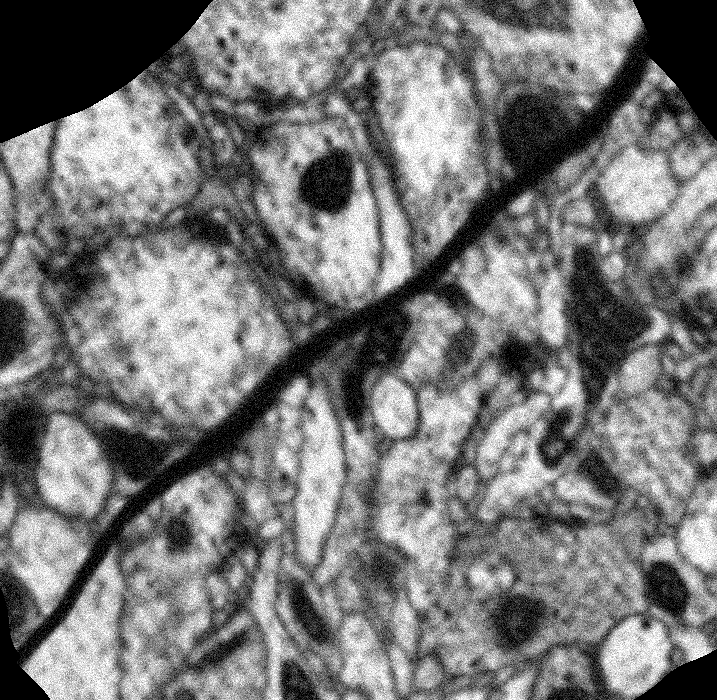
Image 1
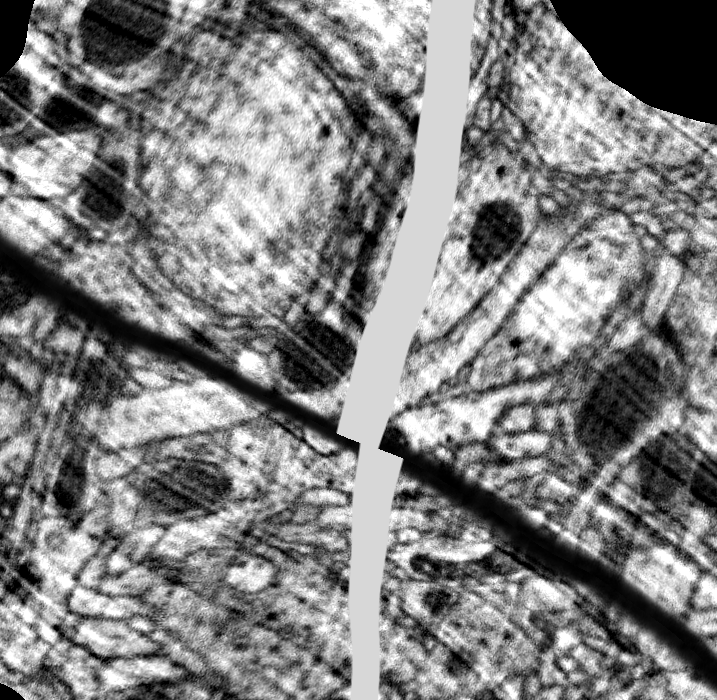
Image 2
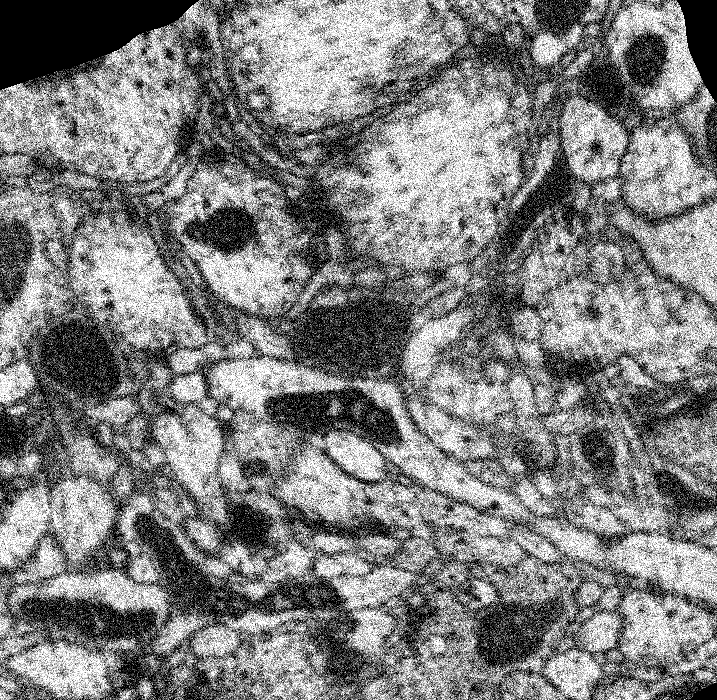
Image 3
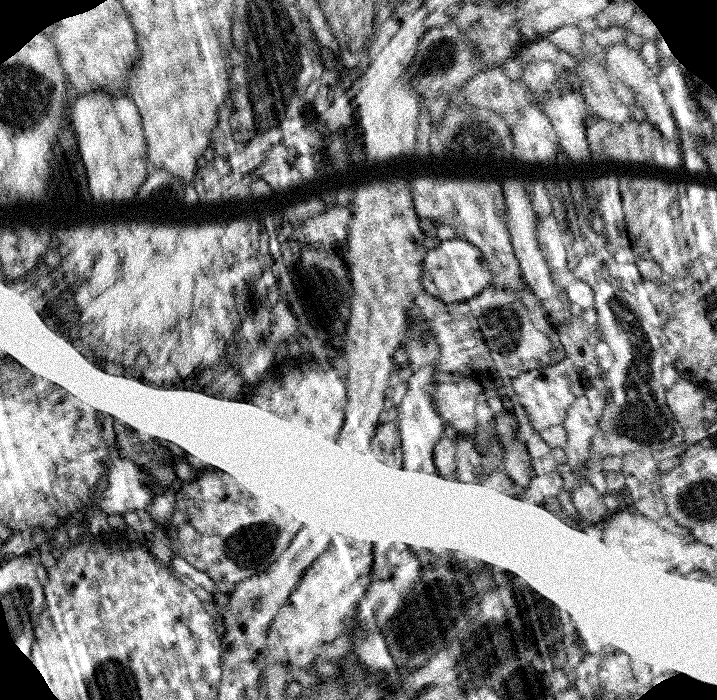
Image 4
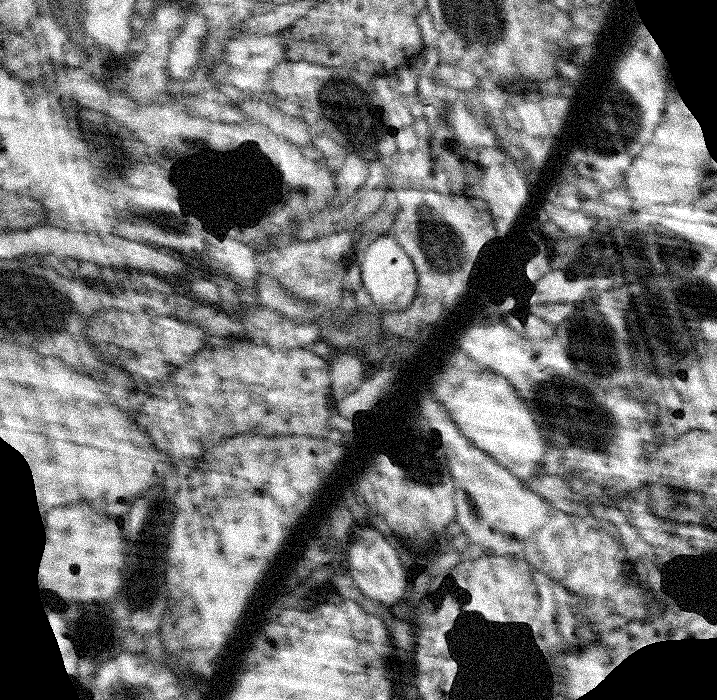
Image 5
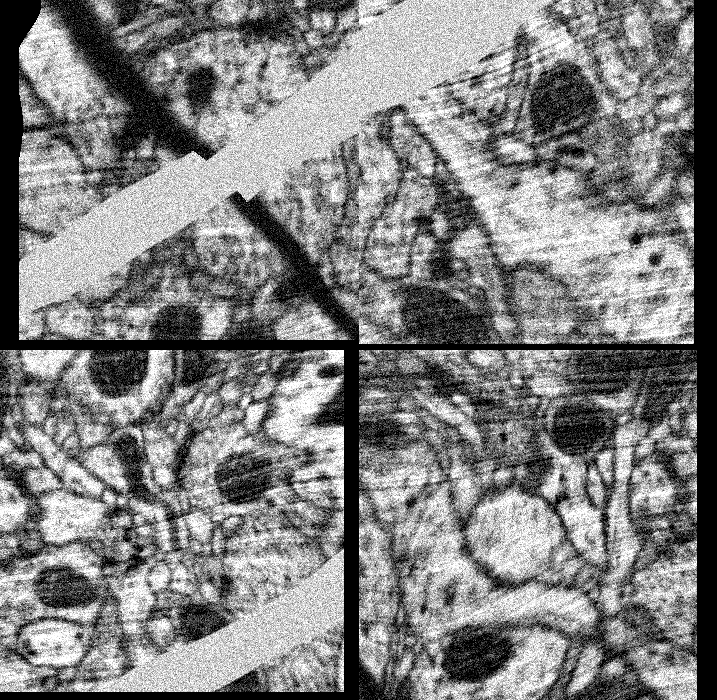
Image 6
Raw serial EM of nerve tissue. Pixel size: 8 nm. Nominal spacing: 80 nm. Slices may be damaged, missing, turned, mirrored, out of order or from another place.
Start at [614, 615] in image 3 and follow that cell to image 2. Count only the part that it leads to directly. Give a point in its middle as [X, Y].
[111, 638]

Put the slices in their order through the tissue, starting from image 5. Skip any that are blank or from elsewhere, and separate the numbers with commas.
5, 6, 4, 2, 1, 3

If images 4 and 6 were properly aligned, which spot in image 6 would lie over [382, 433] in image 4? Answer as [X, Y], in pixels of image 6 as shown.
[566, 569]

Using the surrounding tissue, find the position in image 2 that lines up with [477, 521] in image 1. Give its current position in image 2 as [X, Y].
[299, 534]

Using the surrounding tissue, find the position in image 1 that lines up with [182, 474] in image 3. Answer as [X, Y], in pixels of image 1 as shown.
[519, 269]

